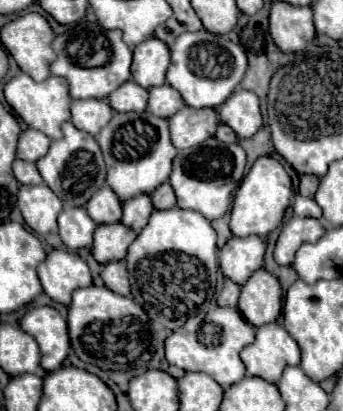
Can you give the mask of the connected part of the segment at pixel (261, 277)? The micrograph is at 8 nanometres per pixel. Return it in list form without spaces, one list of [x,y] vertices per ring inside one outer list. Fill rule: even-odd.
[[[264,268],[256,270],[242,286],[238,310],[252,326],[276,322],[282,312],[282,288],[278,278]]]

